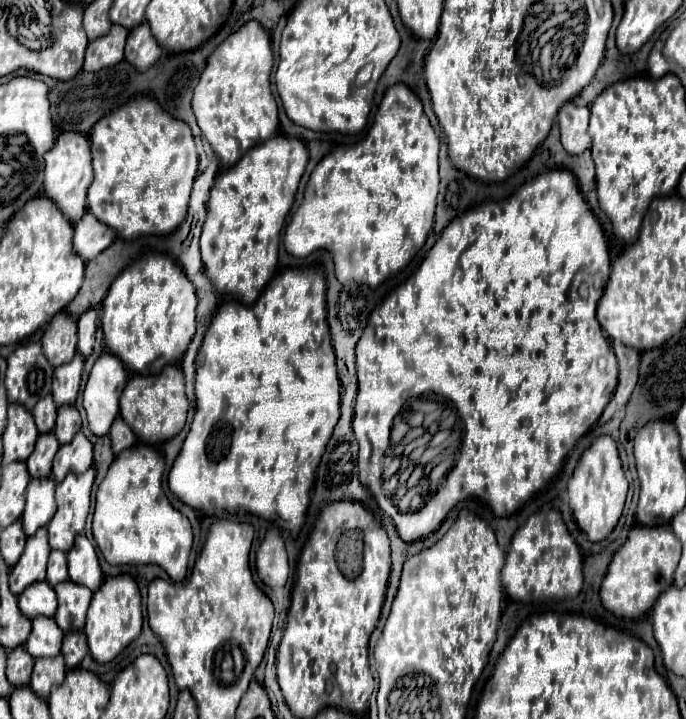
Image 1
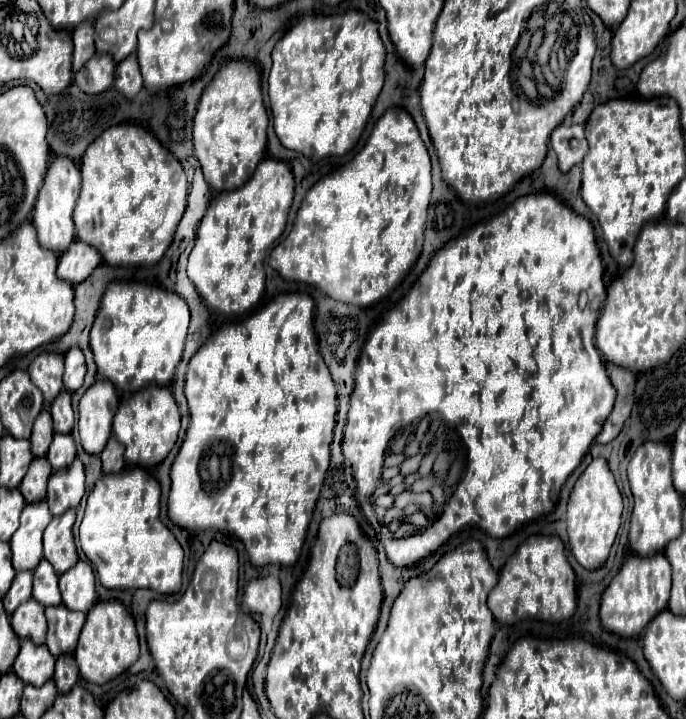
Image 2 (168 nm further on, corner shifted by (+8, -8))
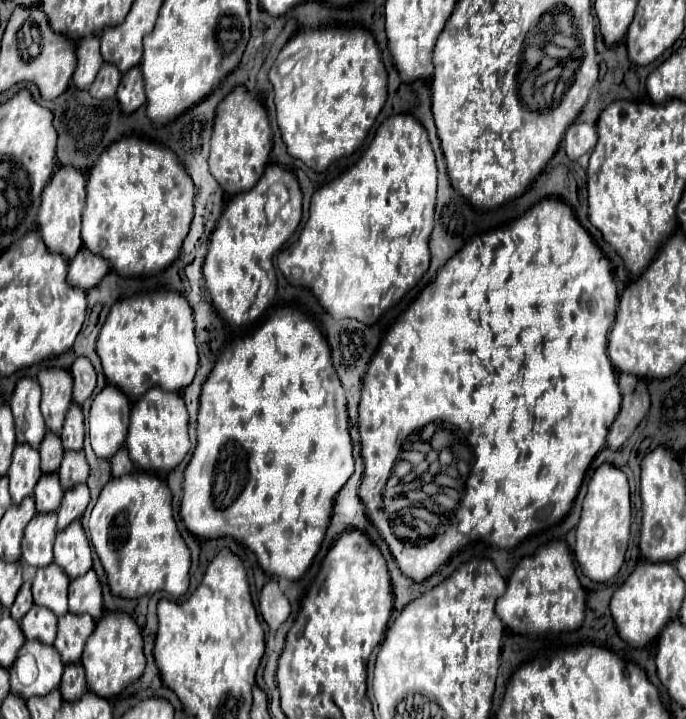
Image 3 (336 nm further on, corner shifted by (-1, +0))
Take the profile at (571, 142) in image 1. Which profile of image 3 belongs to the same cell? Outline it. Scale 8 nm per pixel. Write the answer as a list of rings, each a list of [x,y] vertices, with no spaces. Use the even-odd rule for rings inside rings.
[[[573,123],[565,133],[565,153],[571,161],[577,161],[597,143],[597,131],[589,123]]]

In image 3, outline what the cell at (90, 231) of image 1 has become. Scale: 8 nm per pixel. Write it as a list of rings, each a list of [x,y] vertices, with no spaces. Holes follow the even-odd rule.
[[[81,249],[73,261],[69,261],[69,285],[79,287],[79,289],[93,289],[101,283],[101,279],[105,277],[105,273],[109,273],[109,263],[93,253],[89,253],[87,249]]]

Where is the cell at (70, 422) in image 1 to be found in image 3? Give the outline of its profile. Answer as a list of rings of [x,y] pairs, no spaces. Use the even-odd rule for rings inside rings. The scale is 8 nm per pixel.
[[[69,451],[63,457],[63,463],[59,467],[59,481],[63,489],[71,489],[79,483],[85,483],[89,475],[89,465],[85,461],[85,453],[83,451]]]

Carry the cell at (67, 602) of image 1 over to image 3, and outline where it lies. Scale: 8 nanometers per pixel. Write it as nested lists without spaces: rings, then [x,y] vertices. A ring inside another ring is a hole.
[[[67,613],[67,615],[59,617],[57,639],[55,639],[53,647],[59,651],[63,665],[81,661],[85,641],[87,641],[89,633],[93,633],[93,625],[95,623],[89,615]]]

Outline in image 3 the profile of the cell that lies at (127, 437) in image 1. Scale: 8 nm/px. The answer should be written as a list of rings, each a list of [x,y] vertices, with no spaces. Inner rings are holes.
[[[123,447],[123,449],[119,449],[111,459],[111,475],[113,477],[123,477],[123,475],[129,475],[129,473],[133,473],[133,463],[129,461],[129,453],[127,453],[127,449]]]

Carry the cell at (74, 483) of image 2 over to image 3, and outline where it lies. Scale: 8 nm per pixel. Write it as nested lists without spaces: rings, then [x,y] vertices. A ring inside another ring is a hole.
[[[85,483],[65,491],[63,501],[61,501],[59,509],[57,509],[57,529],[61,531],[71,521],[79,519],[83,515],[83,511],[85,511],[87,503],[89,503],[89,487]]]

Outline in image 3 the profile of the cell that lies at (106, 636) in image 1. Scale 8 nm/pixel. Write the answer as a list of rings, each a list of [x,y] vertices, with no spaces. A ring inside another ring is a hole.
[[[105,611],[105,615],[97,621],[95,631],[91,633],[85,645],[81,663],[87,675],[87,689],[91,693],[97,693],[99,697],[105,697],[105,699],[119,695],[127,685],[137,681],[145,671],[141,629],[129,615]]]

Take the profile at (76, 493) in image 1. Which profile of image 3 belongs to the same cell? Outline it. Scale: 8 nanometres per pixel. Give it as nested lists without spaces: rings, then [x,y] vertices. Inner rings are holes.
[[[73,521],[55,539],[55,565],[63,569],[69,579],[77,579],[91,569],[91,547],[79,521]]]

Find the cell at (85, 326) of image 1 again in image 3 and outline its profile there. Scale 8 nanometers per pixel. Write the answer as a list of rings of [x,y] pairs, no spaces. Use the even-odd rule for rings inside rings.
[[[77,357],[77,361],[71,367],[71,375],[73,375],[73,401],[77,405],[83,405],[95,389],[93,365],[85,357]]]

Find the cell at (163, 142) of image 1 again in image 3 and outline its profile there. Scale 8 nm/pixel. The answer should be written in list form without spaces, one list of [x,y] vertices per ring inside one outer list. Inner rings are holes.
[[[137,137],[119,139],[109,145],[89,173],[83,247],[107,259],[121,277],[161,273],[175,261],[189,233],[193,197],[195,185],[173,151]]]

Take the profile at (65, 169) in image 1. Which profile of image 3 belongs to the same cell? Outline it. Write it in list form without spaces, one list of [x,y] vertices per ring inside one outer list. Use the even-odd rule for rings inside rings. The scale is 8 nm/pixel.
[[[61,167],[45,187],[45,193],[41,195],[41,209],[37,215],[41,239],[51,253],[59,253],[65,259],[73,259],[77,255],[77,251],[83,245],[79,233],[83,207],[85,207],[85,177],[73,167]]]

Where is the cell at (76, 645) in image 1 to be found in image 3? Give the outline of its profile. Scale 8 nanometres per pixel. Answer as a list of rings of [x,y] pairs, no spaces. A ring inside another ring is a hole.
[[[79,663],[65,667],[59,689],[61,689],[61,695],[63,695],[65,701],[77,701],[77,697],[81,697],[81,693],[87,691],[85,671],[83,671],[83,667]]]

